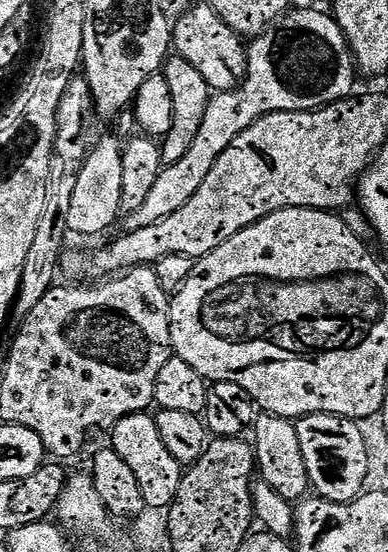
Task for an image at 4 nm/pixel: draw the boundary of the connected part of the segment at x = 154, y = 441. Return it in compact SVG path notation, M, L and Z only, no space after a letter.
M138 413L123 417L111 428L113 442L111 448L131 467L146 499L146 508L162 507L168 509L179 493L183 474L183 464L171 457L171 449L163 443L156 418L149 413Z

